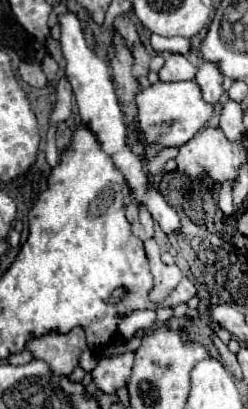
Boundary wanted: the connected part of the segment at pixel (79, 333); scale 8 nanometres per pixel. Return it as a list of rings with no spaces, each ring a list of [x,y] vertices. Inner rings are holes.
[[[73,328],[67,334],[49,332],[43,336],[37,336],[25,344],[27,350],[35,354],[35,358],[41,358],[49,362],[51,370],[55,374],[69,376],[73,368],[77,366],[81,352],[85,348],[85,332],[83,328]]]

